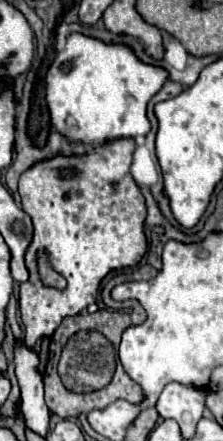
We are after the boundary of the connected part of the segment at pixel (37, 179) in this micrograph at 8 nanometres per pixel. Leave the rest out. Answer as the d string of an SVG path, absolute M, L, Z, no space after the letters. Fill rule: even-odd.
M114 138L102 142L88 154L54 156L36 162L20 176L18 192L22 196L22 208L34 224L34 238L26 250L30 278L20 284L20 312L26 326L26 344L30 348L34 340L50 336L66 316L74 316L92 304L100 282L108 272L116 268L134 268L146 254L146 206L144 196L130 174L134 150L134 138ZM66 166L78 168L78 176L62 180L58 170ZM38 250L46 250L54 270L68 280L64 290L42 284L36 266Z

